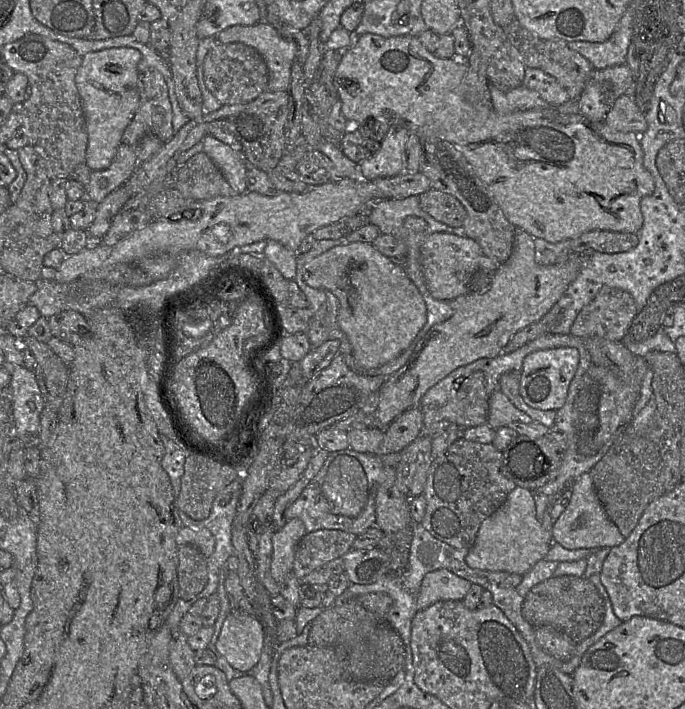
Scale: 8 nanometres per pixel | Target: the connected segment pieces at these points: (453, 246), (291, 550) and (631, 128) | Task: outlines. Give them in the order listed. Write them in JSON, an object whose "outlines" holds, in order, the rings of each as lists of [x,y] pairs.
{"outlines":[[[[432,233],[420,249],[420,264],[426,286],[431,296],[437,300],[454,300],[469,293],[469,283],[480,269],[483,256],[480,245],[474,240],[450,233]]],[[[294,518],[272,535],[270,573],[277,583],[281,584],[293,571],[296,547],[306,533],[304,523]]],[[[622,95],[612,104],[604,124],[613,130],[641,134],[647,129],[644,112],[636,105],[633,95]]]]}

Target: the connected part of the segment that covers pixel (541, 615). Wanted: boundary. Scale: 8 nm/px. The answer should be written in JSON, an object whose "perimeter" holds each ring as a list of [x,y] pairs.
{"perimeter":[[[551,577],[533,586],[523,598],[522,615],[533,627],[550,626],[566,635],[575,643],[595,633],[601,626],[605,615],[604,600],[586,577]]]}

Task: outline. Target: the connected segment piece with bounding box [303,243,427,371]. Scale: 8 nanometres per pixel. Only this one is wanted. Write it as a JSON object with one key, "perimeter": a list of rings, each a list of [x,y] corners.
{"perimeter":[[[349,243],[326,251],[303,267],[308,286],[328,290],[337,297],[338,325],[351,344],[358,371],[378,368],[395,359],[426,323],[426,304],[398,261],[383,256],[372,244]]]}

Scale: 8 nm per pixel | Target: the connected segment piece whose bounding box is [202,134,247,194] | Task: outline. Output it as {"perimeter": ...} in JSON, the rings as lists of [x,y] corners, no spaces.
{"perimeter":[[[208,134],[203,139],[203,152],[213,161],[229,185],[238,193],[247,192],[247,161],[242,151]]]}

